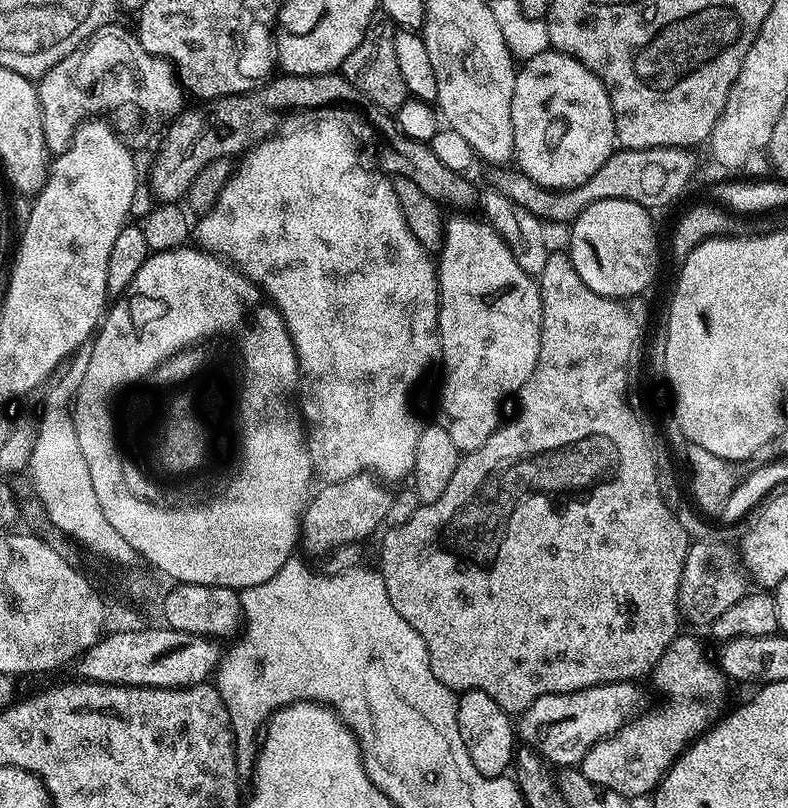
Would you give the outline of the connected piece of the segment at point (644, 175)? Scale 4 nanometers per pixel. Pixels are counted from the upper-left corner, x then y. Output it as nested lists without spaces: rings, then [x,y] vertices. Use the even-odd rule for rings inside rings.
[[[620,148],[613,152],[610,158],[602,166],[598,166],[595,174],[590,174],[582,186],[573,188],[547,188],[536,184],[525,172],[513,170],[504,166],[494,180],[494,186],[499,189],[506,198],[512,199],[534,214],[543,222],[552,224],[571,225],[572,221],[586,210],[594,202],[603,200],[625,200],[626,202],[638,202],[643,208],[657,210],[663,204],[676,200],[688,188],[692,175],[696,172],[695,151],[687,148]]]

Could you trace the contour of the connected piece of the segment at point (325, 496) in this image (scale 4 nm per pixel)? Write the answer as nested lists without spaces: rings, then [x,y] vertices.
[[[365,470],[350,478],[333,480],[323,486],[325,488],[317,487],[311,493],[304,509],[303,543],[308,543],[312,548],[329,550],[344,543],[363,541],[363,536],[370,535],[376,527],[385,523],[394,492],[392,488],[387,488],[389,485],[379,475]]]

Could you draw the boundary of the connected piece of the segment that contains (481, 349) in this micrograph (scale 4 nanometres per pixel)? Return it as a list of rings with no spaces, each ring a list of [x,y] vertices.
[[[472,216],[447,217],[444,226],[444,244],[438,253],[438,279],[440,281],[440,360],[448,369],[444,372],[444,385],[440,388],[440,412],[446,434],[454,438],[454,446],[460,448],[461,453],[478,450],[494,434],[502,423],[500,407],[508,395],[515,393],[527,382],[530,374],[534,374],[534,366],[538,362],[538,350],[540,349],[540,331],[542,330],[542,298],[540,297],[540,285],[537,277],[522,270],[515,261],[514,254],[510,251],[503,237],[483,219],[475,220]]]

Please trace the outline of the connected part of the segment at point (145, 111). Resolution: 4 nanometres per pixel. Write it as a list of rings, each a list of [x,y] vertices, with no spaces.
[[[116,23],[103,24],[90,39],[75,48],[66,58],[62,58],[62,62],[58,62],[44,76],[39,77],[42,130],[49,153],[59,154],[68,149],[73,132],[81,121],[95,113],[92,111],[95,110],[96,104],[112,112],[111,119],[116,131],[136,150],[139,150],[156,131],[159,133],[181,111],[179,108],[186,98],[172,65],[167,60],[151,56],[142,46],[135,31],[128,29],[127,32],[122,25]]]

